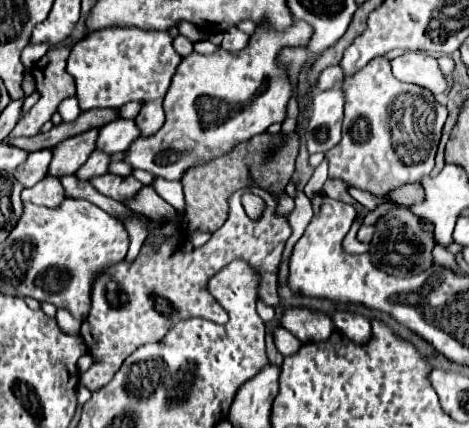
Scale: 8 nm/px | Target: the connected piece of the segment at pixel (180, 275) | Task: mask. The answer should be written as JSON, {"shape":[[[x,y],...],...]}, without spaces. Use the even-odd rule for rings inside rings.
{"shape":[[[245,187],[231,195],[229,199],[229,219],[221,229],[217,229],[211,239],[189,253],[181,251],[181,245],[185,241],[185,231],[177,229],[173,237],[167,237],[161,247],[153,247],[145,243],[135,257],[135,261],[123,259],[117,265],[107,267],[95,281],[91,289],[91,311],[87,317],[87,323],[91,327],[93,335],[93,347],[91,355],[97,359],[97,363],[81,375],[81,383],[95,393],[97,389],[105,387],[113,373],[123,365],[123,361],[141,345],[155,343],[165,337],[165,333],[179,321],[187,317],[203,317],[213,323],[227,323],[229,315],[225,309],[213,299],[213,295],[205,287],[205,277],[213,277],[233,259],[245,259],[247,263],[261,269],[261,287],[259,287],[259,299],[263,299],[267,305],[277,307],[280,303],[279,291],[277,291],[277,273],[281,263],[281,253],[285,249],[287,239],[291,237],[291,227],[287,223],[287,215],[277,213],[277,197],[271,193],[265,193],[261,187]],[[243,193],[255,193],[263,197],[265,211],[259,221],[251,221],[241,205]]]}

